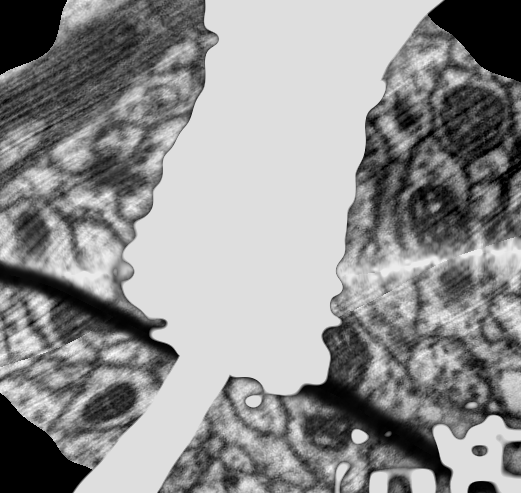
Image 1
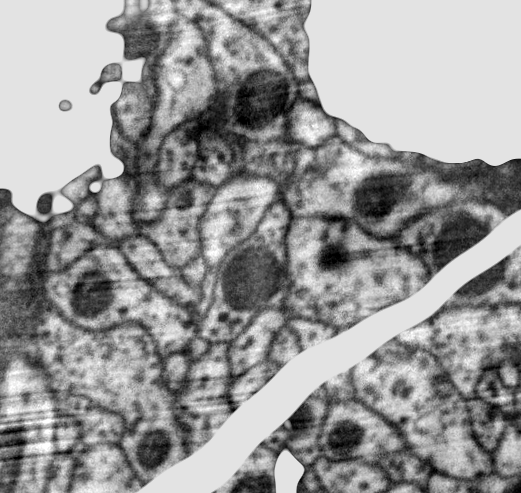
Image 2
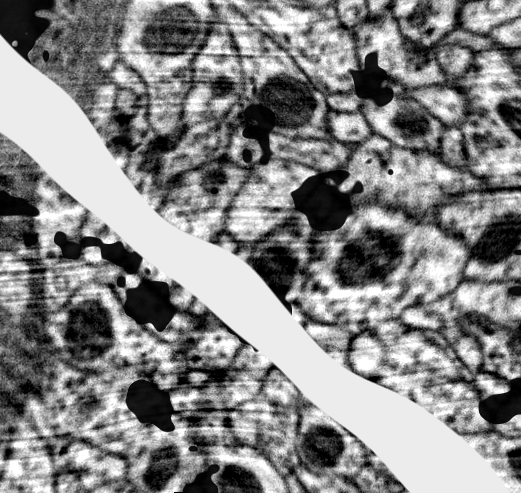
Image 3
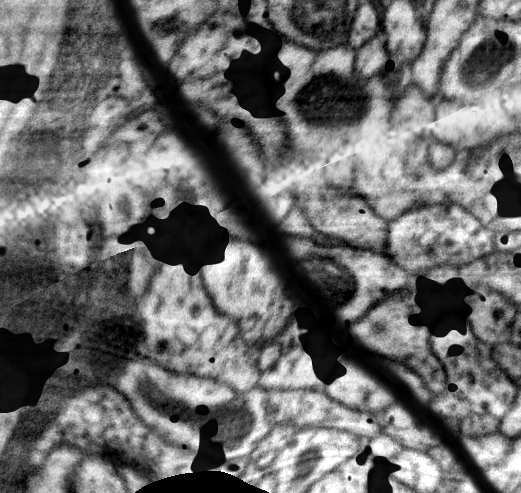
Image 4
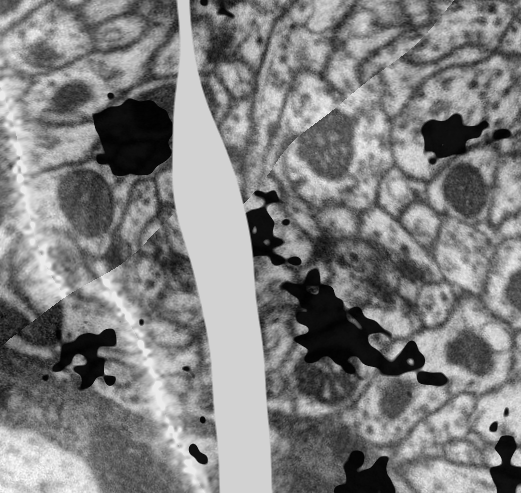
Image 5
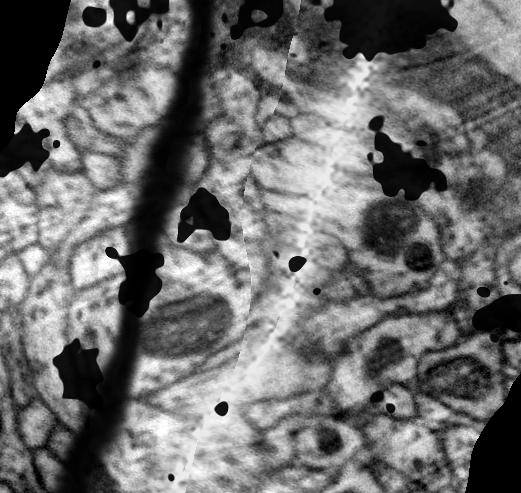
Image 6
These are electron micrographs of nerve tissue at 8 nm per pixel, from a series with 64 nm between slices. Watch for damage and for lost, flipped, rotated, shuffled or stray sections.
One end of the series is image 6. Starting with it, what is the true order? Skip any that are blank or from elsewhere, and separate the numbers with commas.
6, 4, 1, 5, 3, 2

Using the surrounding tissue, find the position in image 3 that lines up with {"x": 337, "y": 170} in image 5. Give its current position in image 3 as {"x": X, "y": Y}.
{"x": 336, "y": 274}

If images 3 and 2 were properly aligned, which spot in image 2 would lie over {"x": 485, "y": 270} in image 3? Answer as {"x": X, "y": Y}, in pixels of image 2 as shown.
{"x": 470, "y": 293}

